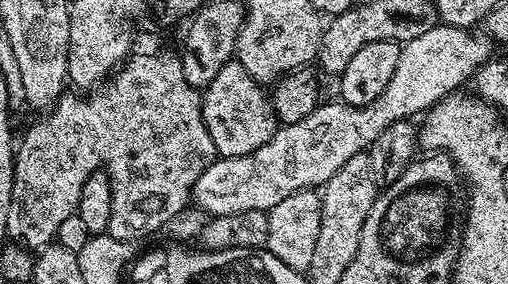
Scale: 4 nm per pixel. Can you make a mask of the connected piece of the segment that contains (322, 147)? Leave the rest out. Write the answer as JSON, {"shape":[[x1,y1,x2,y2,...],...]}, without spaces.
{"shape":[[437,24,430,31,424,32,422,36,416,36,415,39,402,46,400,61,396,64,396,72,392,72,392,80,388,80,388,88,384,88,384,92,380,92,380,96,376,96,376,100,372,100,372,104,349,106,348,103,341,100,323,101,299,123,281,125,272,140,268,144,262,145,256,152,244,157,215,159,215,162,201,174,194,185,192,198,195,205,213,217,256,210,269,212,272,207,292,193,300,193,302,190,313,191,315,188,325,186,327,180,336,176,336,172,340,172,340,168,344,168,344,164,348,164,348,160,352,160,352,156,369,151,376,136,380,136,380,132,384,132,384,128,388,128,388,124,413,119,415,117,413,114,425,115,430,107,437,104,441,98,461,91,465,87,462,85,465,82,467,85,477,74,479,68,485,62,491,61,491,39,481,33,479,33,480,35,474,33,478,32]]}

